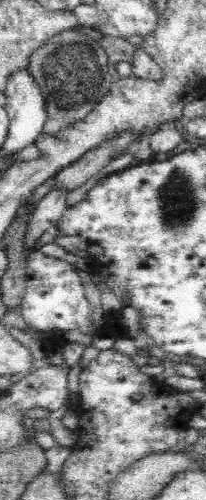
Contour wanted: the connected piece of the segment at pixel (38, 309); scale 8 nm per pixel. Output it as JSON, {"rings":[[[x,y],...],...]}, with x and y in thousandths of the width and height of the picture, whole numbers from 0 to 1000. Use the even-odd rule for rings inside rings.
{"rings":[[[184,500],[146,504],[136,516],[136,548],[126,554],[126,584],[107,592],[102,630],[126,646],[126,656],[107,658],[141,666],[146,674],[199,688],[223,702],[296,696],[320,688],[311,666],[345,660],[388,660],[408,668],[519,670],[553,678],[592,672],[602,652],[578,646],[578,626],[495,626],[500,646],[466,654],[437,614],[437,602],[417,598],[408,568],[369,532],[316,520],[214,510]]]}

